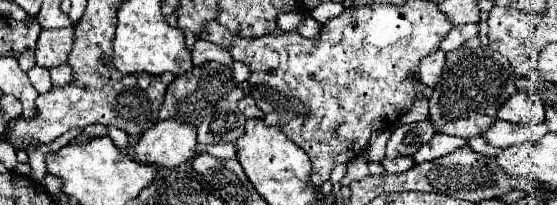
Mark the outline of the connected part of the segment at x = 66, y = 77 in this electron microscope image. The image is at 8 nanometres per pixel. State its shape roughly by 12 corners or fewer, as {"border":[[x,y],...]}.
{"border":[[72,67],[50,69],[52,85],[64,87],[72,81]]}

